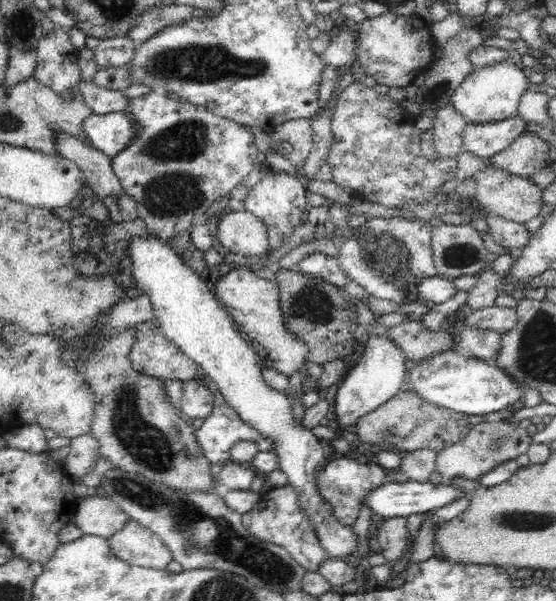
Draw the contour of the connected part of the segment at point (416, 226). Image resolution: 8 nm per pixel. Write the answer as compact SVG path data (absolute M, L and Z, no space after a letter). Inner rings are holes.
M403 217L369 218L363 225L364 229L372 233L389 232L395 238L403 241L408 253L408 264L403 268L404 273L415 277L428 278L437 276L435 260L431 249L433 226L421 219L407 220Z

